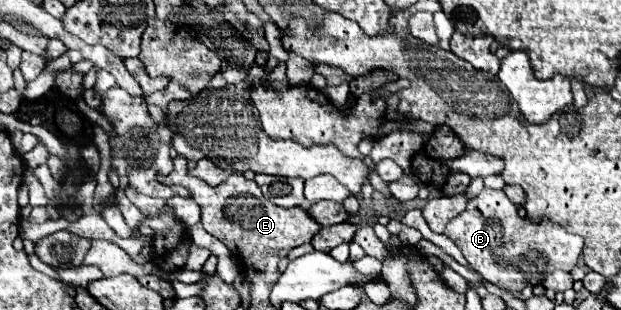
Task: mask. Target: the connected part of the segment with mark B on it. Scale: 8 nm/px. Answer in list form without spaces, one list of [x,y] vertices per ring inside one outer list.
[[[484,189],[478,197],[470,199],[468,207],[450,219],[444,235],[458,245],[466,261],[484,281],[512,293],[520,293],[526,285],[542,283],[542,279],[556,269],[572,271],[584,247],[582,237],[568,233],[564,227],[558,227],[558,223],[532,223],[530,219],[522,219],[506,193],[494,189]]]

